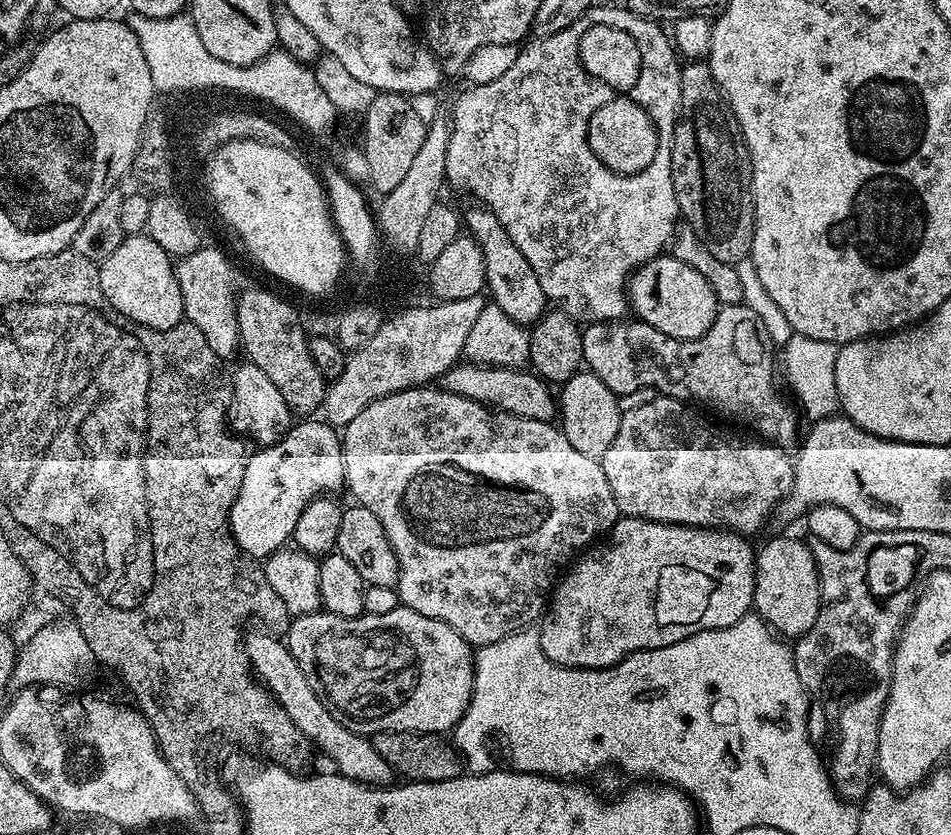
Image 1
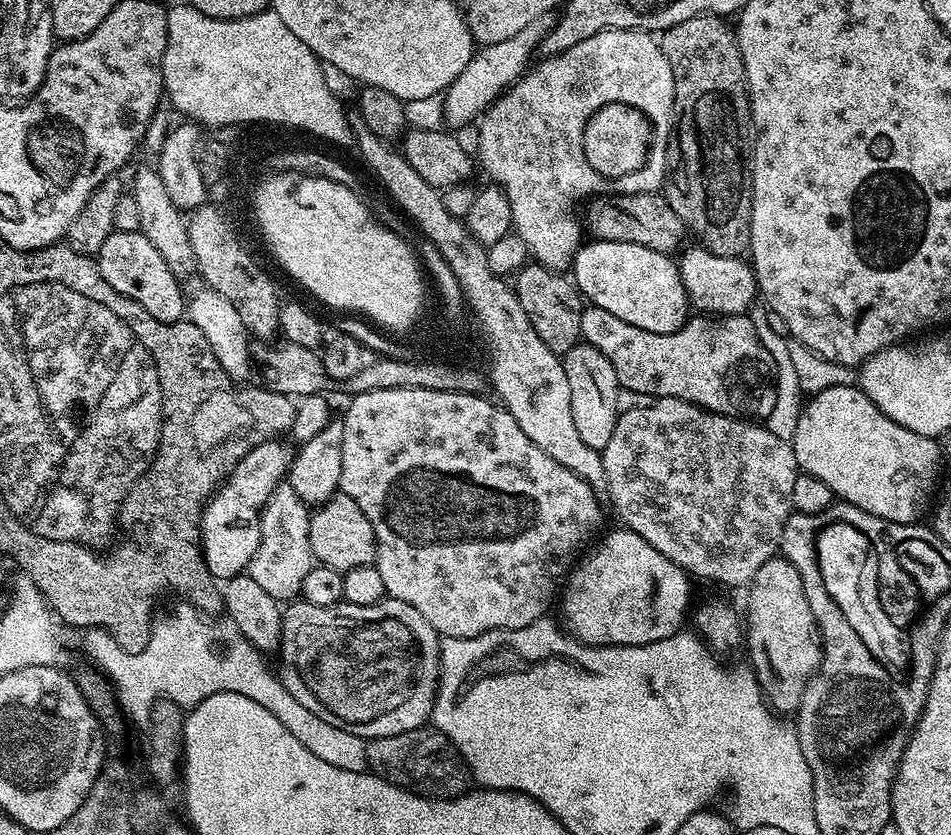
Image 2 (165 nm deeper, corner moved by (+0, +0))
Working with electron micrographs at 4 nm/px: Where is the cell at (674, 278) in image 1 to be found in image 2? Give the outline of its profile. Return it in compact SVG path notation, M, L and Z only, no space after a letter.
M593 239L591 242L581 243L576 249L576 254L572 257L570 272L581 297L589 305L602 310L610 310L610 314L622 318L622 322L630 322L630 326L638 326L654 334L670 334L681 328L685 320L689 319L688 295L682 286L677 261L671 255L658 250L650 250L646 246L634 246L634 242L606 242Z

